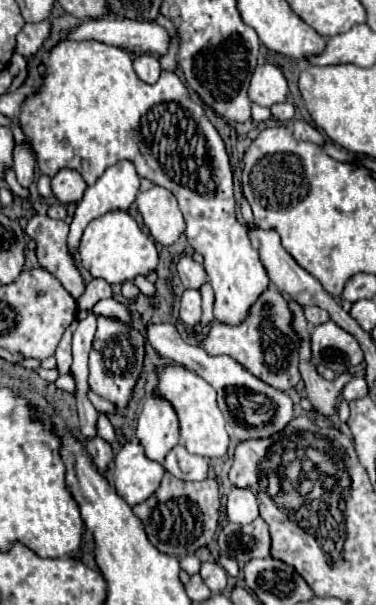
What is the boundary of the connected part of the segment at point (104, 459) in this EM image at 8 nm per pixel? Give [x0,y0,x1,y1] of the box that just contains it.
[85,436,113,472]

